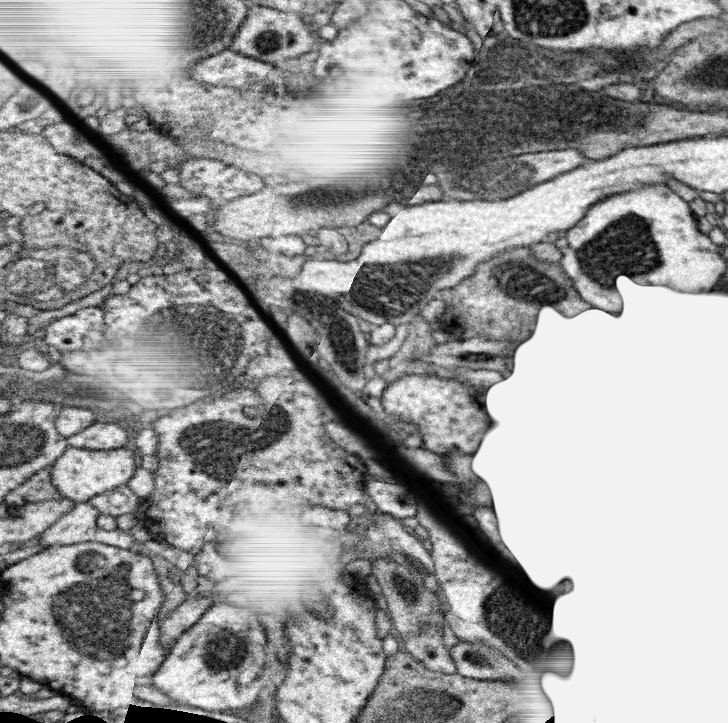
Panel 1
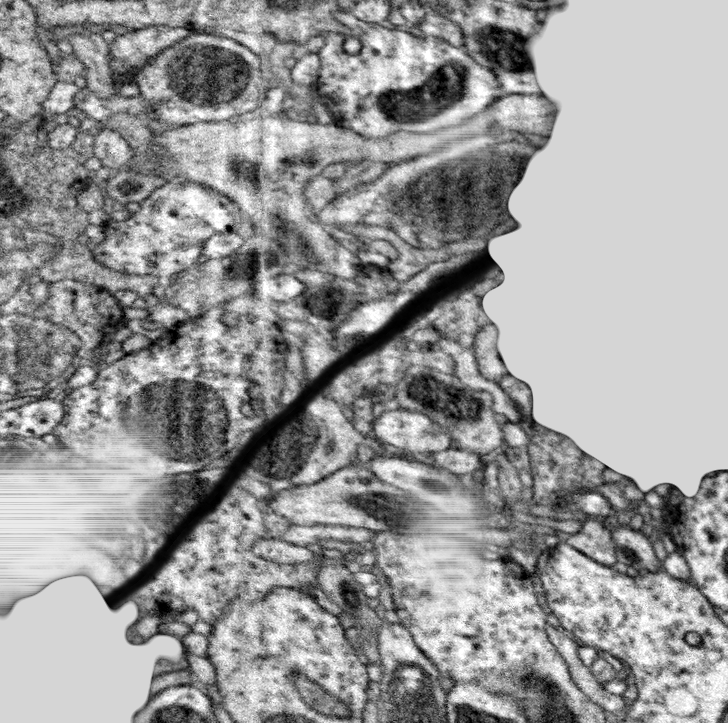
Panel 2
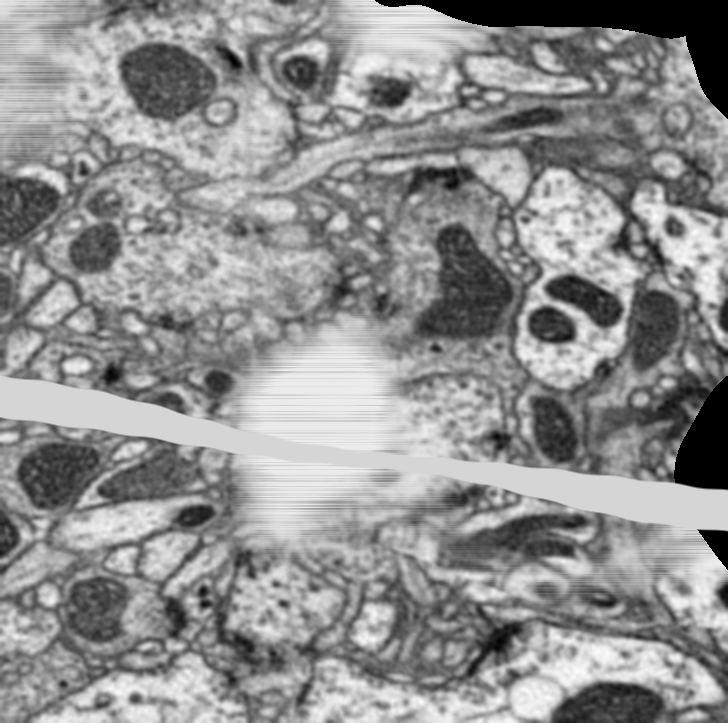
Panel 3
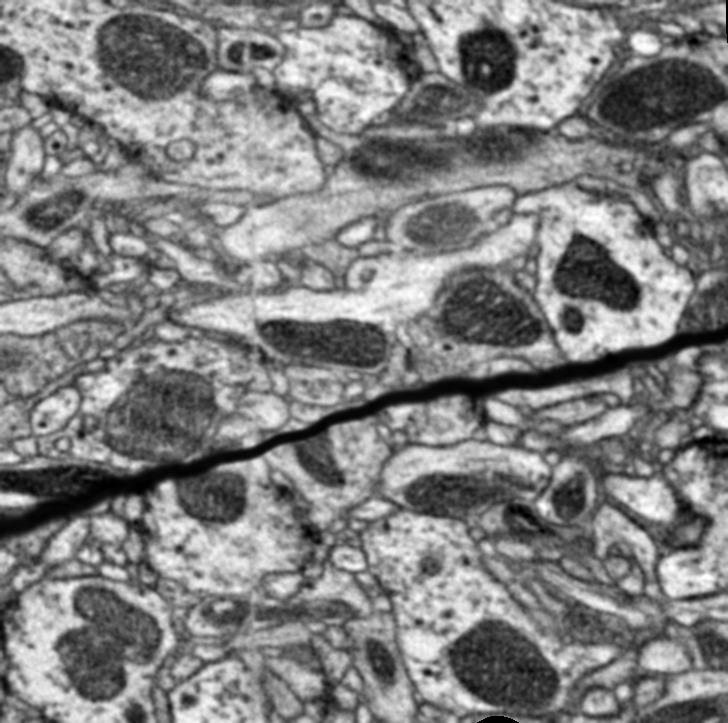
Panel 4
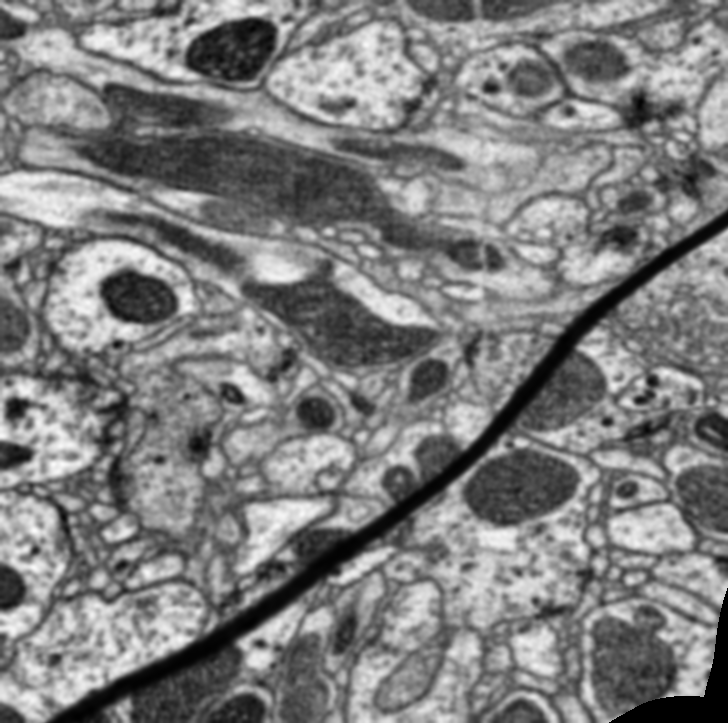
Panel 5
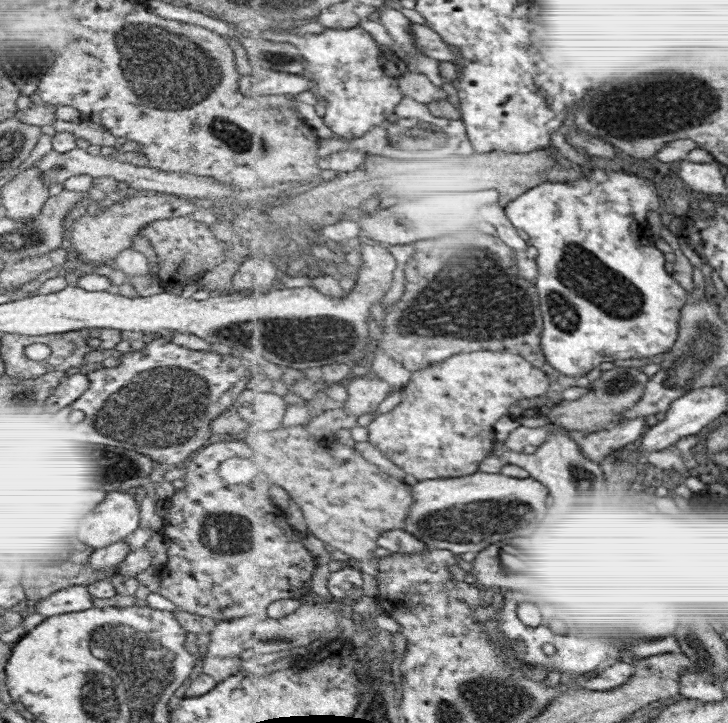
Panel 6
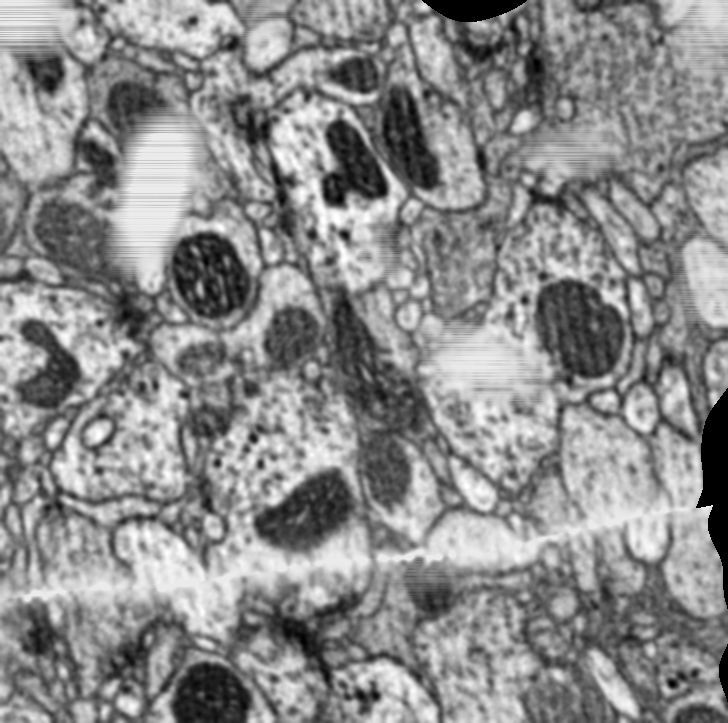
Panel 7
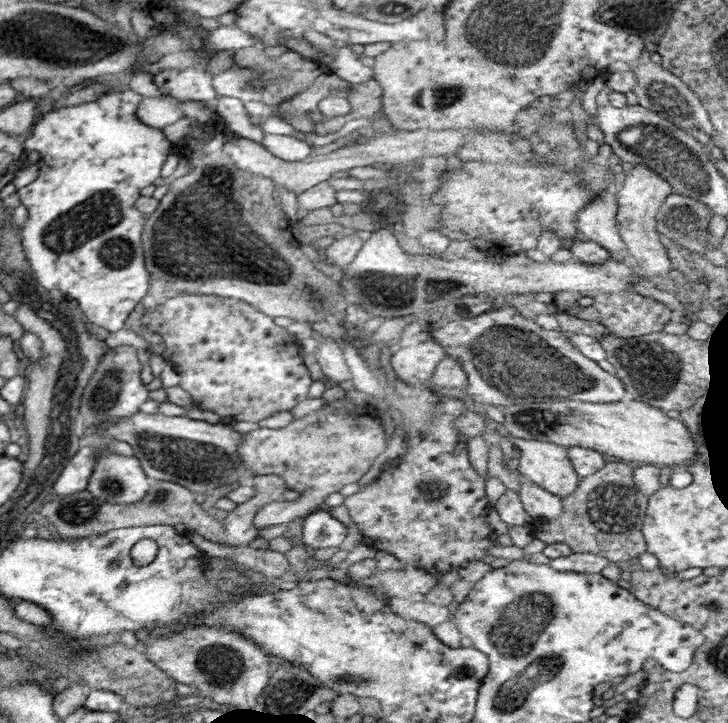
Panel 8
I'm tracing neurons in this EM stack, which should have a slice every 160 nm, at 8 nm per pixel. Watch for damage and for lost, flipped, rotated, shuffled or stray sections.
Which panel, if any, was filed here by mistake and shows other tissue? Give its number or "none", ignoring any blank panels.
7

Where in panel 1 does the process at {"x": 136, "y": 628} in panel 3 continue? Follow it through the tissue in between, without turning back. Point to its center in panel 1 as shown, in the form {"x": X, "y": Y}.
{"x": 39, "y": 488}

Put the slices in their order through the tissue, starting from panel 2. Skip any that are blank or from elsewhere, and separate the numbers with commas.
2, 5, 1, 4, 6, 8, 3

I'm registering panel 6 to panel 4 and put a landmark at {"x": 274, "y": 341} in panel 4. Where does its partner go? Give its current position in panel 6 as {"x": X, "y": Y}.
{"x": 275, "y": 337}

